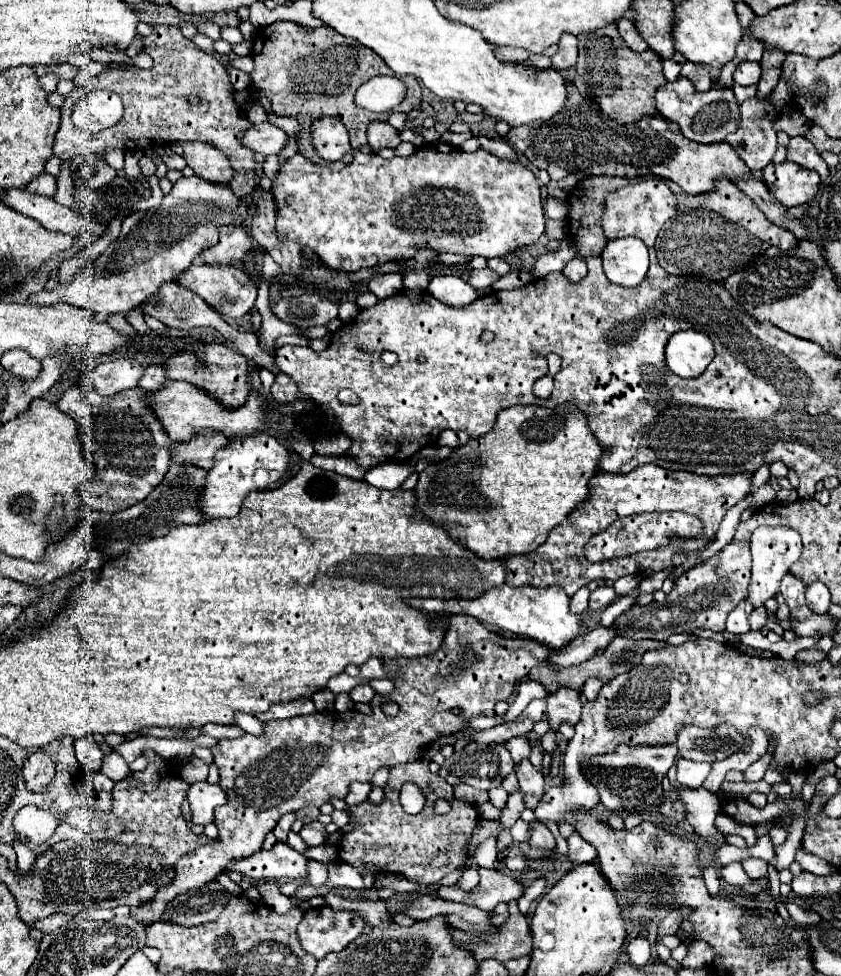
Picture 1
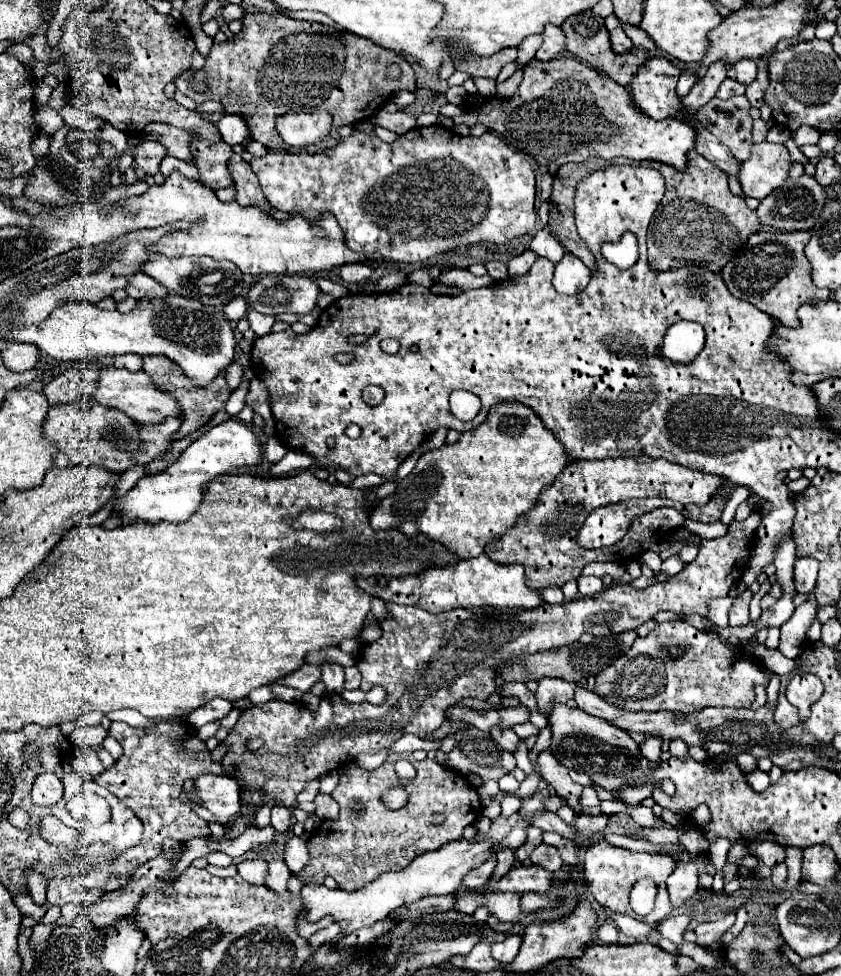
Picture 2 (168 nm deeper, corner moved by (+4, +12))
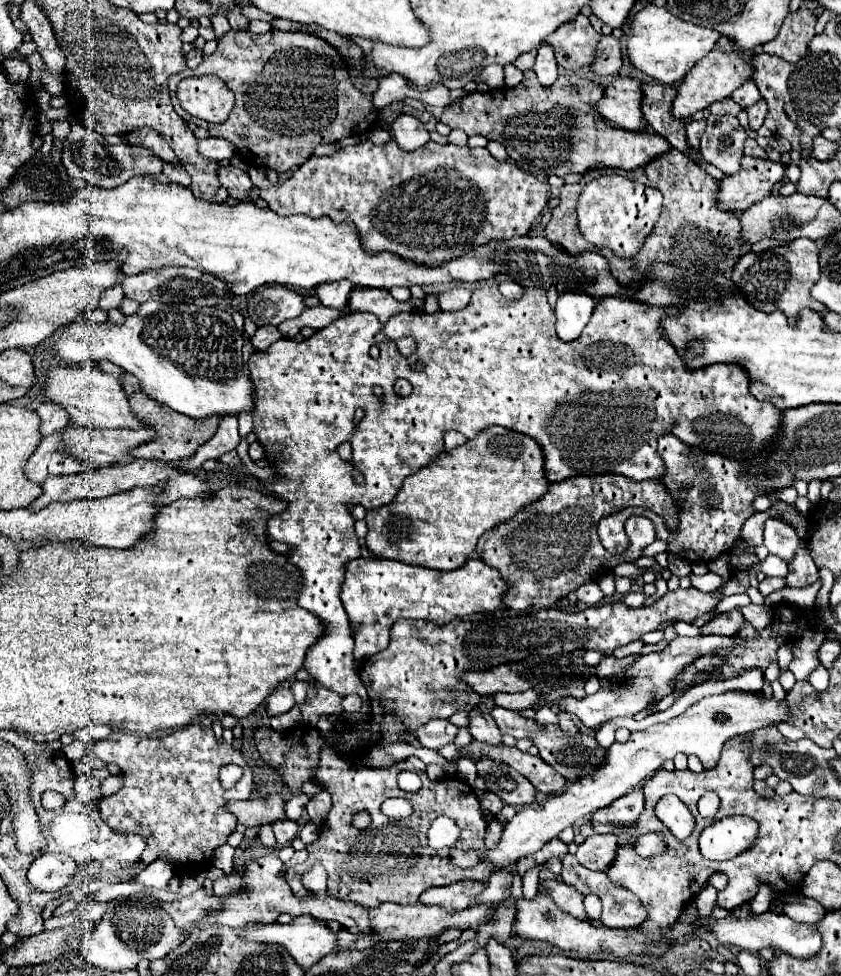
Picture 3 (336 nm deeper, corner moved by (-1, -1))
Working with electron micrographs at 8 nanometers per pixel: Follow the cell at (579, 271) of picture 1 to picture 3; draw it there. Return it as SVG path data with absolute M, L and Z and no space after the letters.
M577 292L561 294L555 306L557 338L561 338L563 342L577 340L593 314L593 306L595 302L587 294Z

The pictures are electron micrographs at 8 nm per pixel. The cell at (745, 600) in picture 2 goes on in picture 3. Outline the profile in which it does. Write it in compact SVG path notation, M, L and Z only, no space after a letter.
M731 610L727 614L721 614L713 620L709 620L703 628L701 634L717 634L717 636L733 636L739 632L739 628L743 626L745 618L739 610Z

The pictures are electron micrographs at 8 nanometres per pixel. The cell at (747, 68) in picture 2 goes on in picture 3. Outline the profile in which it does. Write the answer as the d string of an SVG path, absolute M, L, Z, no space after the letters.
M745 82L743 86L739 86L733 94L731 94L731 98L741 106L741 108L749 108L749 106L753 106L761 96L759 96L759 90L757 90L757 86L755 86L755 82Z

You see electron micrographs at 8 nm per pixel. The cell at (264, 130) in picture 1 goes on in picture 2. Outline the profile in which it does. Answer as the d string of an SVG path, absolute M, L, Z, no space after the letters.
M224 115L218 123L218 129L220 129L222 139L230 145L248 143L252 139L248 121L244 121L244 117L240 117L240 115Z

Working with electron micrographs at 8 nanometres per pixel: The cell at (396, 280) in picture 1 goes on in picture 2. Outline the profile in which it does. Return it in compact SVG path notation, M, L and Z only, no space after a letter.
M348 263L340 267L340 277L346 283L366 283L372 277L372 267L364 263Z

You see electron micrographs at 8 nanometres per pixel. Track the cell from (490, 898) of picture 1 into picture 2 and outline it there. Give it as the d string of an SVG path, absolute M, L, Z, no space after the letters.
M516 865L512 867L500 881L488 881L484 889L500 889L500 891L548 891L550 881L556 877L556 873L550 873L538 865Z

